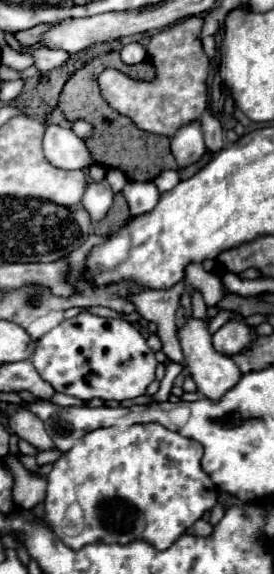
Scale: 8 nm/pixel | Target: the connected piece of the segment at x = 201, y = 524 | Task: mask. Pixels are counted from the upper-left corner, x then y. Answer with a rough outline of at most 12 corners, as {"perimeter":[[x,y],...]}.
{"perimeter":[[203,521],[195,523],[187,529],[189,535],[207,537],[213,531],[211,523]]}

